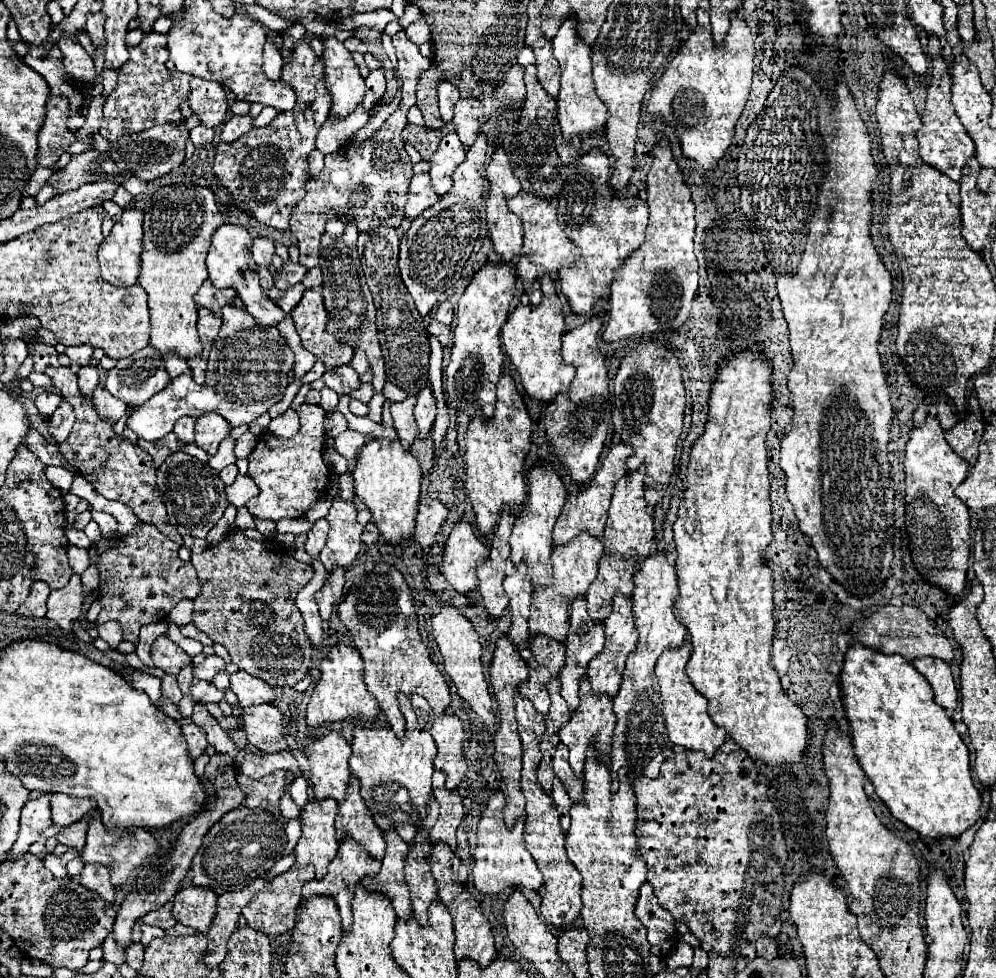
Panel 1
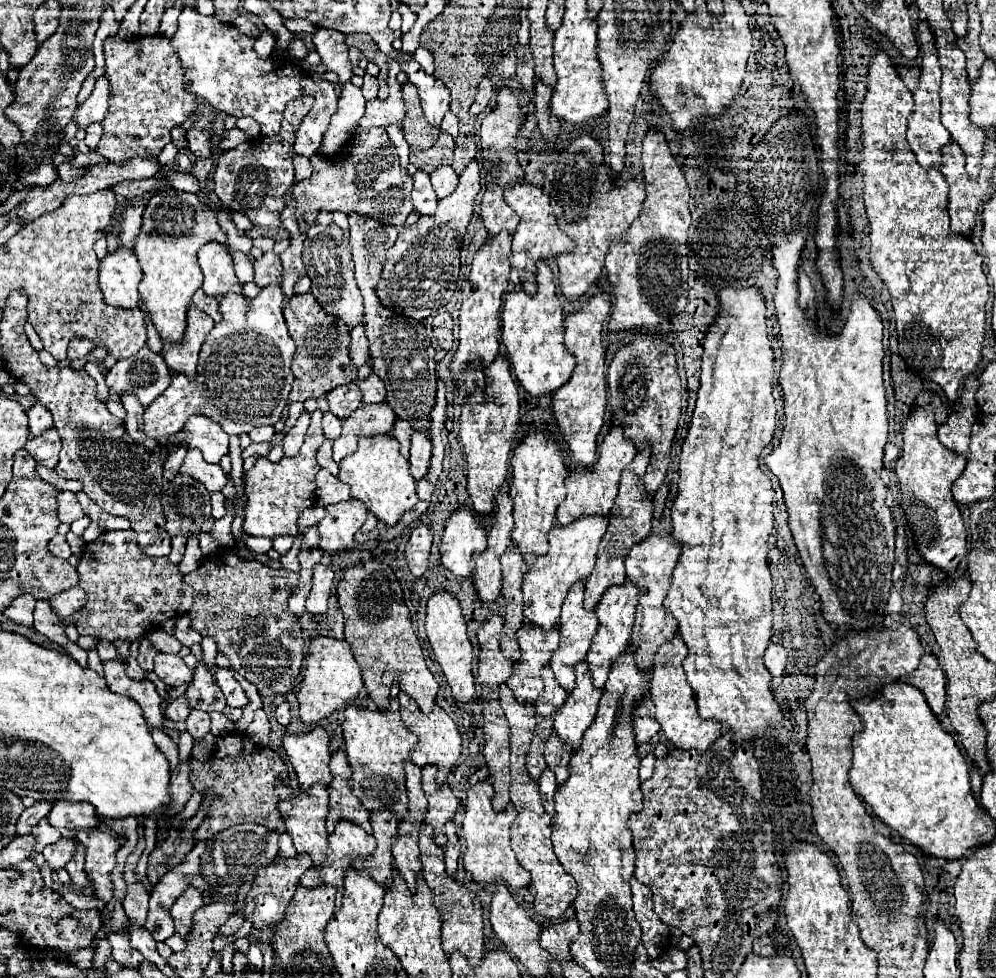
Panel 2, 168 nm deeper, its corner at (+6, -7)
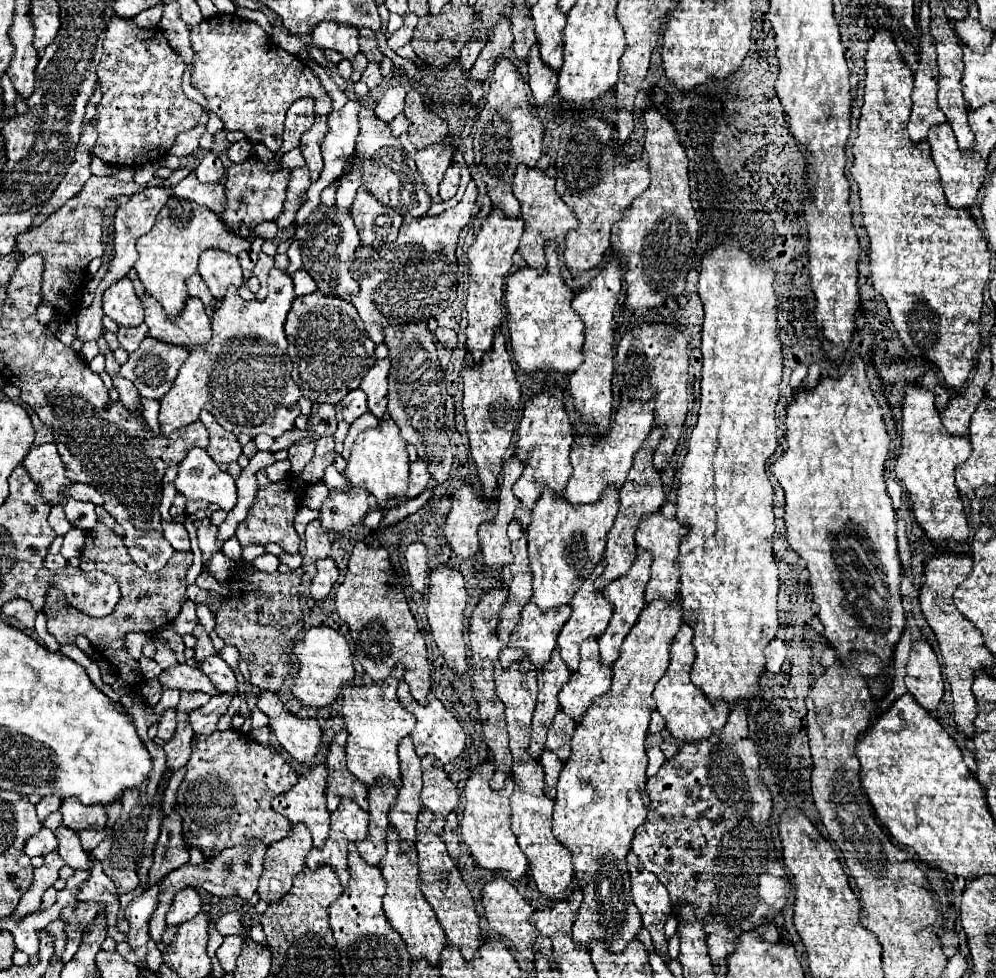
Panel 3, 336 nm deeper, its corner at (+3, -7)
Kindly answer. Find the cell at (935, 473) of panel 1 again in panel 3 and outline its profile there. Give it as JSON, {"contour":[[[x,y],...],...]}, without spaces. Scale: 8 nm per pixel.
{"contour":[[[911,386],[903,400],[903,436],[901,452],[895,462],[895,474],[905,484],[911,496],[913,516],[925,530],[929,540],[939,548],[947,542],[963,544],[969,538],[967,518],[955,488],[955,468],[971,456],[969,438],[951,438],[941,424],[939,412],[933,406],[931,392]]]}

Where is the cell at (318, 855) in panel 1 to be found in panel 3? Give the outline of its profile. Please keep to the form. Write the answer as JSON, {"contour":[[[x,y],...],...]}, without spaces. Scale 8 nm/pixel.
{"contour":[[[315,766],[299,776],[299,782],[287,794],[273,798],[273,808],[289,818],[289,822],[305,824],[313,836],[313,846],[323,848],[329,836],[329,812],[325,806],[327,768]]]}

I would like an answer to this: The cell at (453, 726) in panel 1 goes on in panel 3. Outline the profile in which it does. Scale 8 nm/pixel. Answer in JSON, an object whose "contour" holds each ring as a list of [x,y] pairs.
{"contour":[[[405,680],[399,682],[397,696],[399,696],[401,706],[403,706],[405,710],[409,710],[409,712],[417,718],[417,724],[415,724],[415,728],[413,728],[413,732],[411,732],[411,740],[413,740],[413,744],[415,744],[417,756],[419,756],[419,758],[423,758],[423,756],[427,756],[427,754],[435,756],[435,764],[437,764],[439,768],[443,768],[445,764],[453,762],[453,760],[463,752],[463,748],[465,748],[465,732],[463,732],[461,724],[457,722],[457,718],[455,718],[451,712],[447,712],[447,708],[445,708],[435,696],[429,696],[429,704],[427,704],[427,706],[417,704],[417,702],[411,698]]]}

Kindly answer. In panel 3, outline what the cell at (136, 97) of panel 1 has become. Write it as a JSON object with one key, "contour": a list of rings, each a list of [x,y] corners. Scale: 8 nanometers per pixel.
{"contour":[[[113,16],[107,26],[97,70],[103,98],[97,104],[95,120],[99,138],[91,154],[119,168],[159,162],[169,154],[177,134],[197,126],[203,114],[203,108],[181,90],[185,68],[187,64],[169,46],[161,30],[139,28],[131,20]]]}

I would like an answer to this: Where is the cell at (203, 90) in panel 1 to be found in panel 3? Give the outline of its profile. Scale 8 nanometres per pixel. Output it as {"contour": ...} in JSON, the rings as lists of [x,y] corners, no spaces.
{"contour":[[[207,152],[195,170],[199,182],[219,182],[223,172],[225,172],[225,168],[213,152]]]}

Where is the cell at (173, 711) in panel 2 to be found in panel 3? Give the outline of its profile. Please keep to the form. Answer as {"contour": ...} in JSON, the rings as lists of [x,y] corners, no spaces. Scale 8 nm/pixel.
{"contour":[[[167,710],[159,722],[159,730],[157,730],[157,736],[163,738],[163,740],[171,740],[173,732],[177,728],[177,712],[175,710]]]}

